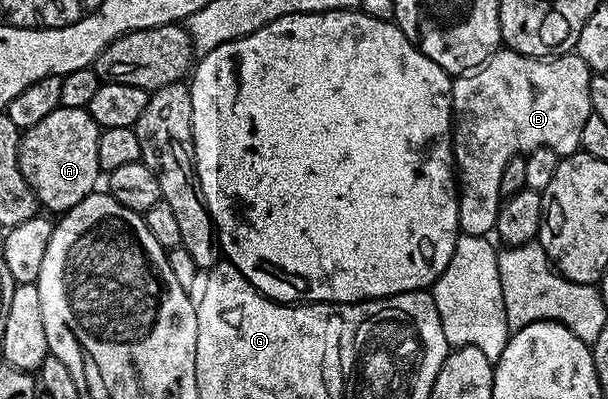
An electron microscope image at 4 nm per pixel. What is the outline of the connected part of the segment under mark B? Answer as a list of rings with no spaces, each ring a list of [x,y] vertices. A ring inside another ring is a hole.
[[[502,47],[485,63],[469,73],[464,73],[453,78],[450,87],[450,103],[452,106],[452,136],[454,138],[454,164],[456,166],[456,177],[460,182],[458,190],[458,227],[465,235],[476,235],[485,237],[495,232],[494,224],[498,218],[498,206],[500,204],[500,175],[504,175],[504,167],[508,159],[531,153],[534,149],[548,147],[558,153],[559,158],[568,157],[572,153],[579,152],[580,130],[584,128],[584,122],[590,118],[590,100],[588,99],[588,83],[590,82],[592,71],[580,59],[577,53],[571,51],[549,59],[540,57],[525,57],[516,51]]]

